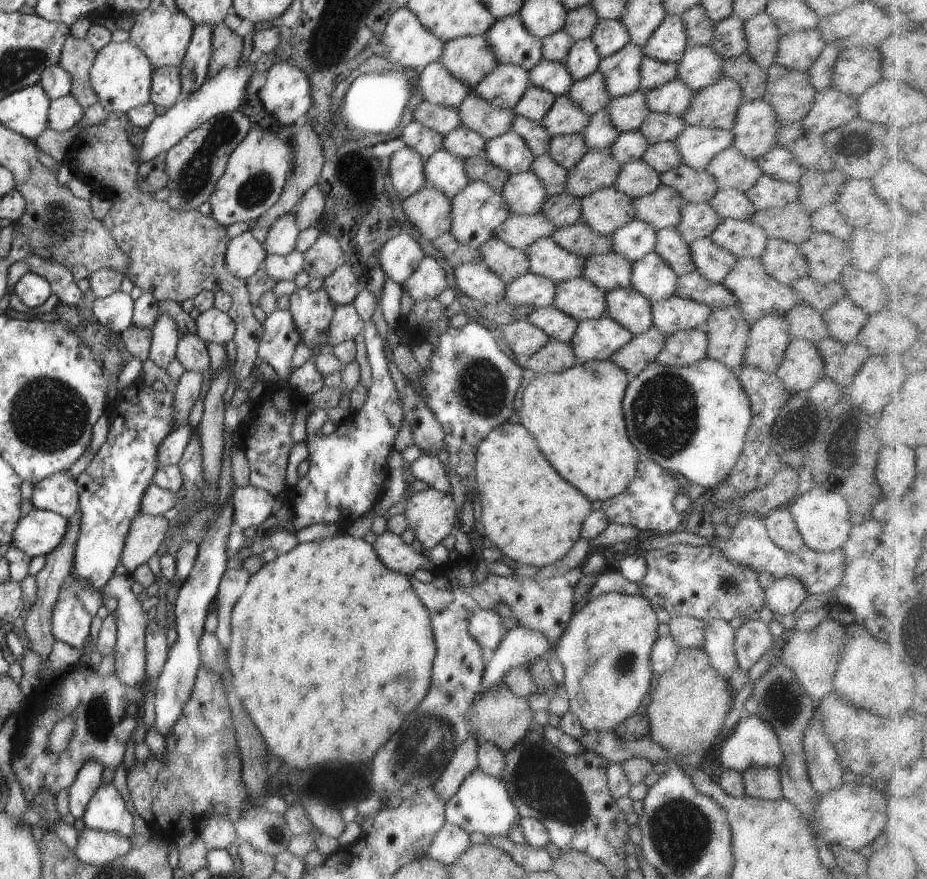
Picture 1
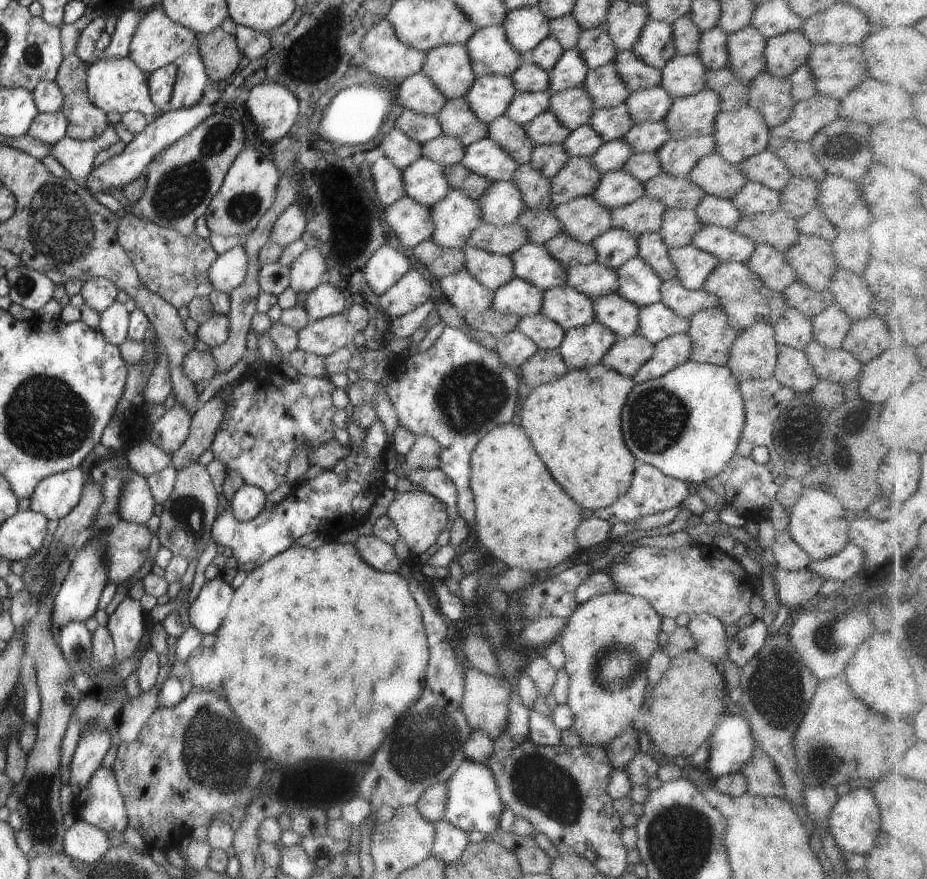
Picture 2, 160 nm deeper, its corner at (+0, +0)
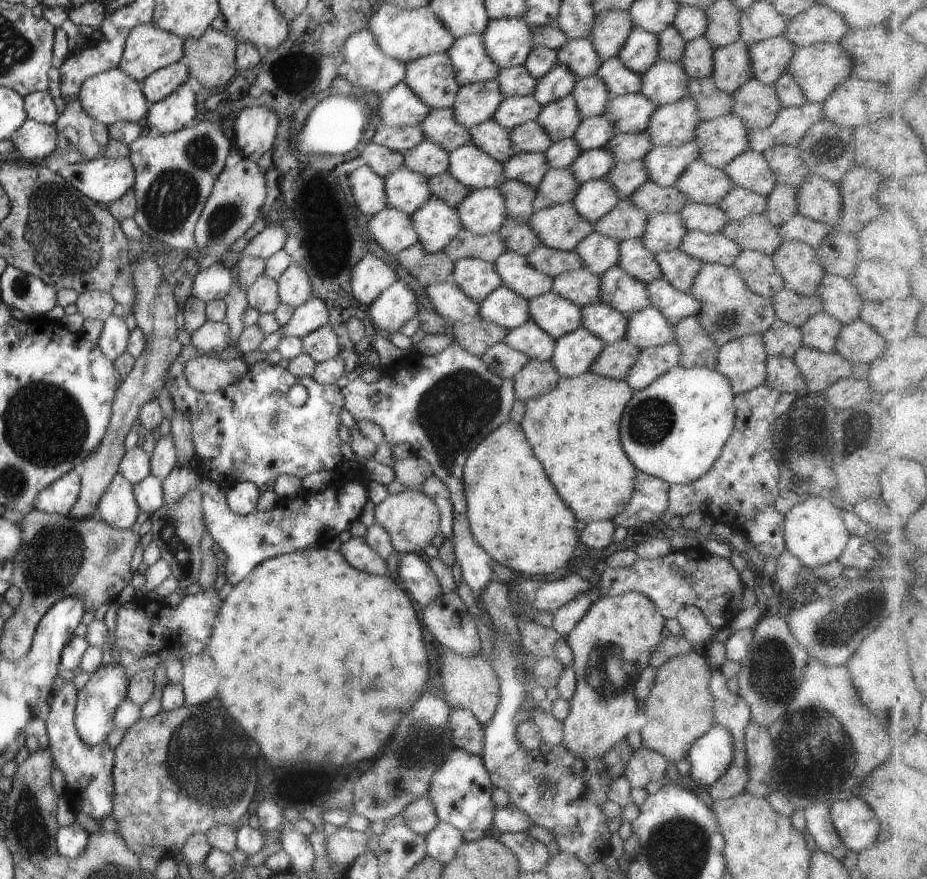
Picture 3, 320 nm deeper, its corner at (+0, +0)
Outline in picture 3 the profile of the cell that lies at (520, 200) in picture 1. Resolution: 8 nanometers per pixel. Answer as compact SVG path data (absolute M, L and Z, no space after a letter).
M474 189L455 209L462 229L477 235L496 233L506 218L505 199L498 189Z

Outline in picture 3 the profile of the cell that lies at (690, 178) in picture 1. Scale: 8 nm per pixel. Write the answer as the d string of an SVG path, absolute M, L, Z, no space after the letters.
M650 180L631 194L628 200L645 213L678 213L687 203L685 194L674 187L661 187Z

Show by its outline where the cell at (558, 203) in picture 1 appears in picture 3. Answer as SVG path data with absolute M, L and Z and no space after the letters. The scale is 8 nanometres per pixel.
M508 218L504 219L496 233L505 242L506 250L523 257L528 256L541 244L536 233L527 223L520 224Z

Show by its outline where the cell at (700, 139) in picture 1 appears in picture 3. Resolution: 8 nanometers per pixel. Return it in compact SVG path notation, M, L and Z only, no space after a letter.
M694 142L679 147L653 146L643 158L648 178L661 187L672 187L686 167L699 158L699 146Z

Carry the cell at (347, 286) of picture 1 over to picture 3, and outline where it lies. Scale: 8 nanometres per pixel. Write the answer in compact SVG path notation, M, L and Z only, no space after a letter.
M310 297L302 306L294 309L292 317L282 328L282 337L302 340L329 321L329 312L322 299Z

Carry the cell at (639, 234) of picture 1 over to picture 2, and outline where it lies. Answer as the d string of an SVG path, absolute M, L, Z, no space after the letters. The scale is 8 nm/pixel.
M612 227L590 244L596 251L597 261L612 270L620 268L638 254L637 237L624 229Z

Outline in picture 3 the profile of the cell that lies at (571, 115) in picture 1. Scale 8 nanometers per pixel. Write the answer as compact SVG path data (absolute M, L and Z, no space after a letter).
M538 121L525 122L509 134L514 154L544 153L553 143Z

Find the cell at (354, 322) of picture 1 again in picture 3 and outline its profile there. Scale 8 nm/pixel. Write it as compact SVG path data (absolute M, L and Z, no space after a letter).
M326 324L307 334L301 340L303 342L303 352L310 356L316 365L338 357L340 346L336 332L330 325Z

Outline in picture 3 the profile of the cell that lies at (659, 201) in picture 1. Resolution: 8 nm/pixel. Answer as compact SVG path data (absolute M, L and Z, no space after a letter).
M623 199L593 224L593 230L618 242L641 239L648 217L648 213L636 208L628 199Z

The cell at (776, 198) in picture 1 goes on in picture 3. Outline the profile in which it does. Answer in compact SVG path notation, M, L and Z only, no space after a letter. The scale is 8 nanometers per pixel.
M736 186L716 204L726 213L730 221L743 219L752 213L764 213L766 205L767 197Z

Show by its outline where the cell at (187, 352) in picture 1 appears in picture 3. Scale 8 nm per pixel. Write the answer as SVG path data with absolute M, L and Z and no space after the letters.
M199 354L185 363L188 384L197 391L216 393L240 380L249 366L242 358L222 361L218 356Z

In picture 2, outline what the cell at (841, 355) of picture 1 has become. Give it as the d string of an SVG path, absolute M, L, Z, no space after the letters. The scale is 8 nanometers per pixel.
M812 339L803 350L812 363L815 375L828 383L844 384L854 380L863 365L844 349L828 349Z

